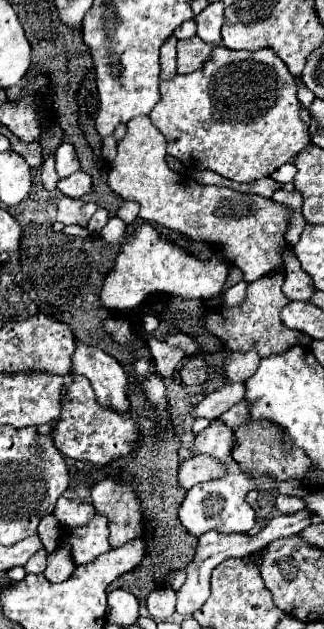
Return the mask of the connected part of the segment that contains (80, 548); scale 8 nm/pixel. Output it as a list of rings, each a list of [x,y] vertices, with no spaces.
[[[95,515],[93,521],[85,527],[61,527],[59,543],[67,543],[71,547],[73,559],[77,565],[93,561],[97,555],[109,551],[109,529],[107,519],[103,515]]]

